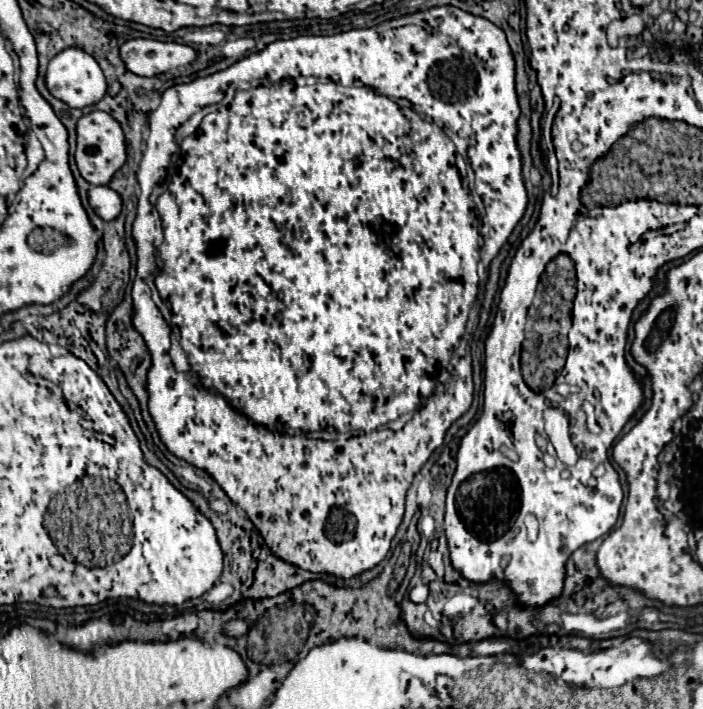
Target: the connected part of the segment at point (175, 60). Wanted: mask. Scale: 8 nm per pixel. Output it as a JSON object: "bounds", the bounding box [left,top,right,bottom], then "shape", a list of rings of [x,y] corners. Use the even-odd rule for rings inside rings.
{"bounds":[120,38,196,76],"shape":[[[136,38],[120,46],[120,58],[124,66],[138,76],[158,76],[170,68],[192,64],[196,52],[190,46],[176,42]]]}

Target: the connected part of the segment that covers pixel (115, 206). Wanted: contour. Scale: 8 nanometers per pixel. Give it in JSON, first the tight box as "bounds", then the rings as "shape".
{"bounds":[88,186,122,220],"shape":[[[92,186],[88,202],[102,220],[114,220],[122,210],[122,198],[108,186]]]}

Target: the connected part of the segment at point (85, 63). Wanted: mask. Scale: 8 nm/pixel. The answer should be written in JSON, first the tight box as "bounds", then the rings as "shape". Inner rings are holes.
{"bounds":[46,48,106,108],"shape":[[[66,48],[50,60],[48,72],[46,72],[46,88],[50,90],[50,94],[54,98],[62,100],[64,104],[68,104],[72,108],[86,108],[104,98],[106,80],[104,80],[102,68],[98,66],[98,62],[92,56],[88,56],[80,48]]]}

